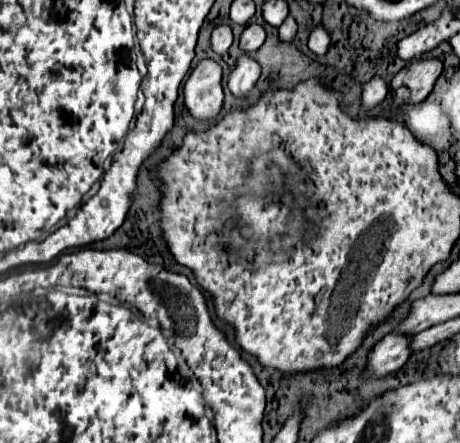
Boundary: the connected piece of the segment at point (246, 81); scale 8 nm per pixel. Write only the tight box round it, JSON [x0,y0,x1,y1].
[228,56,260,98]

